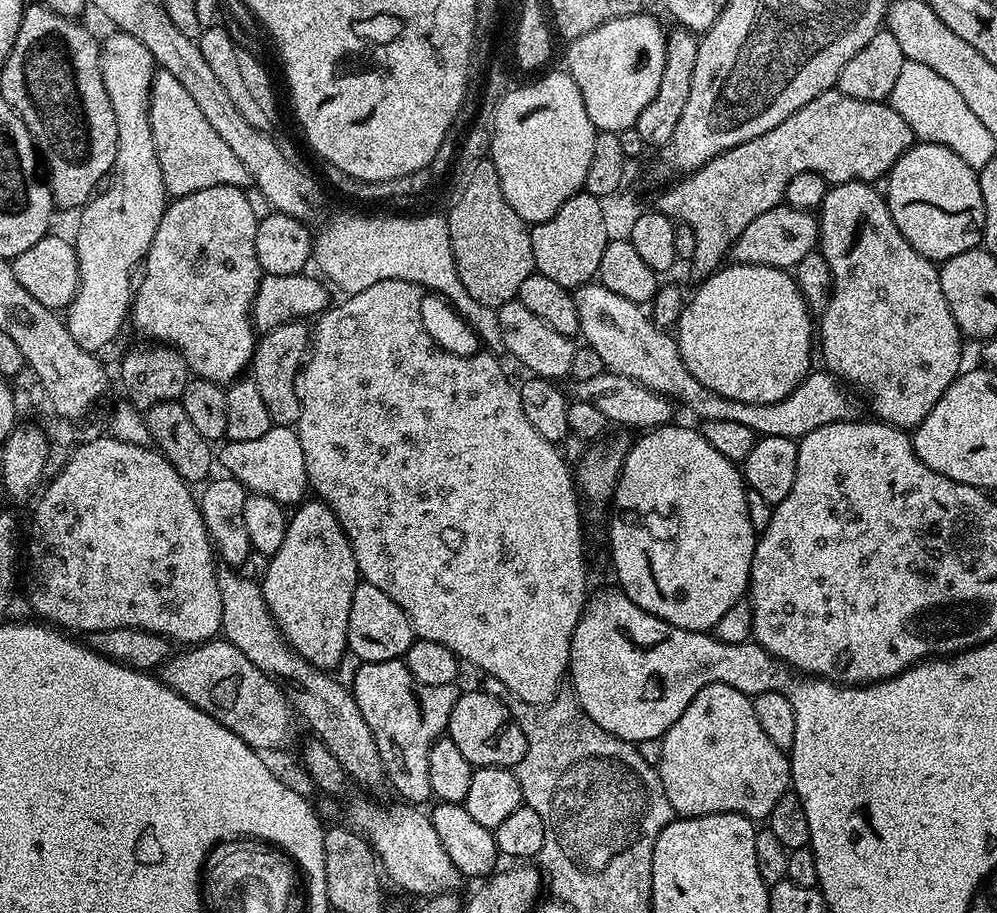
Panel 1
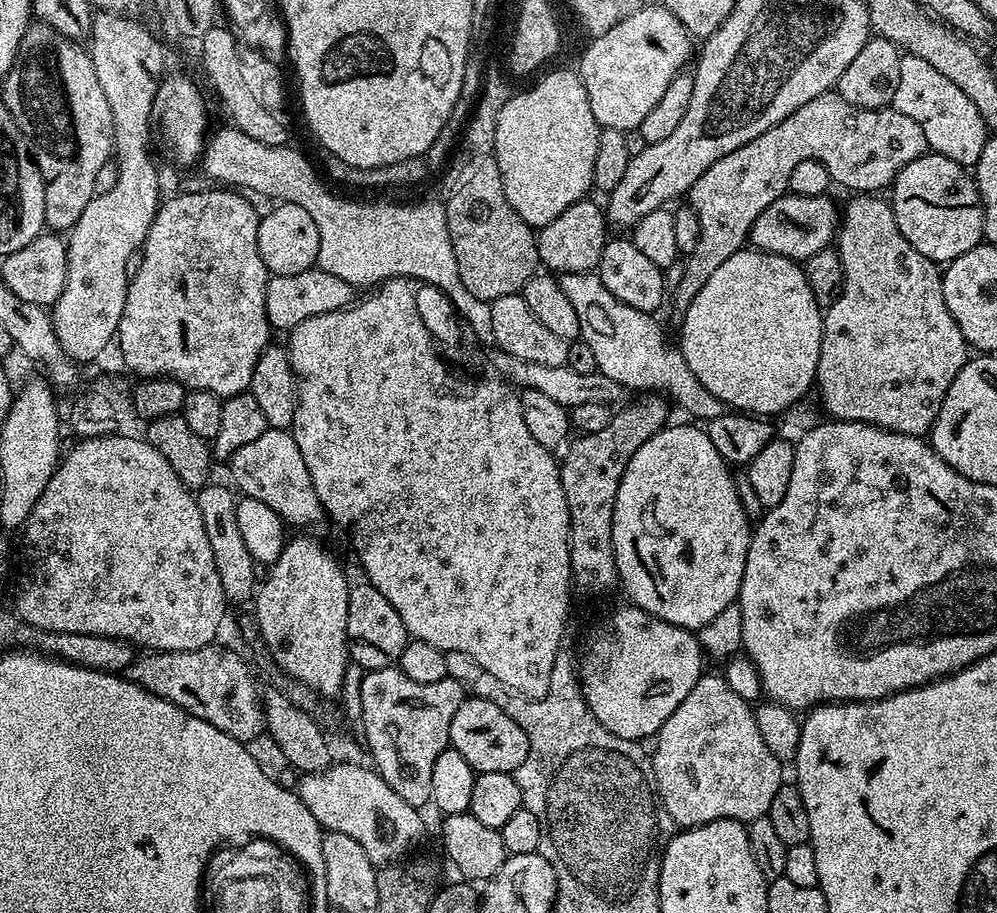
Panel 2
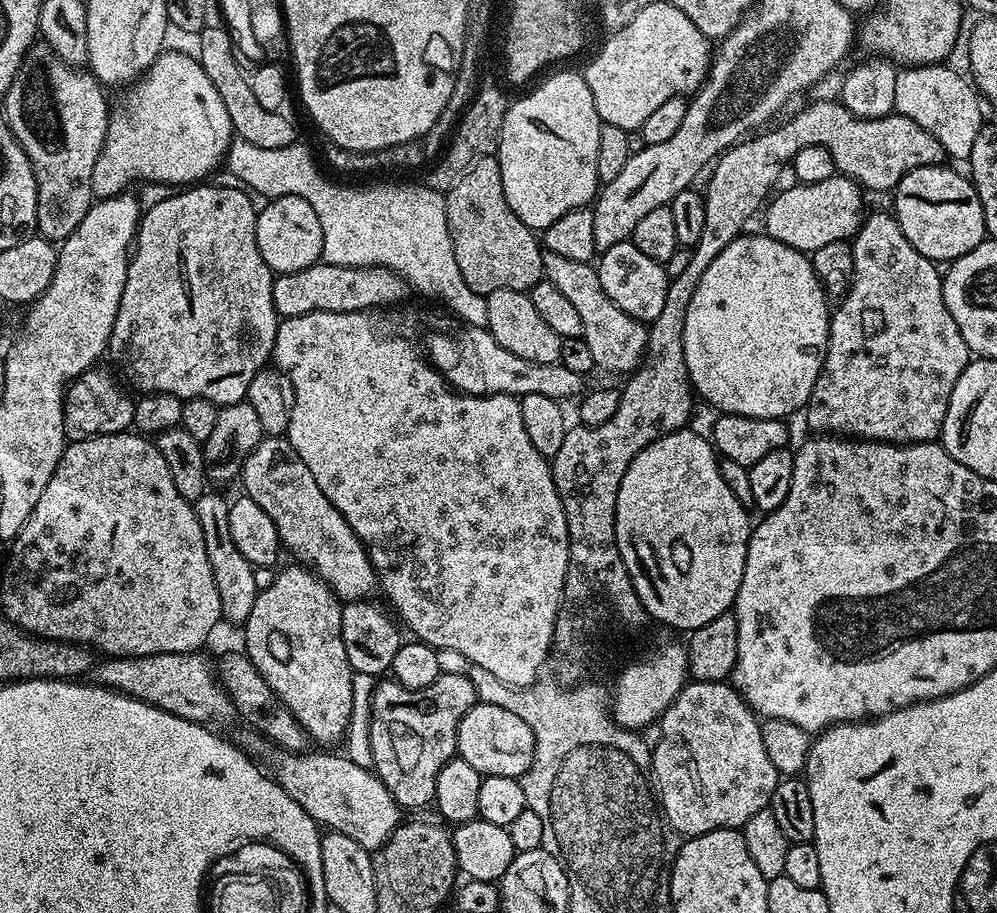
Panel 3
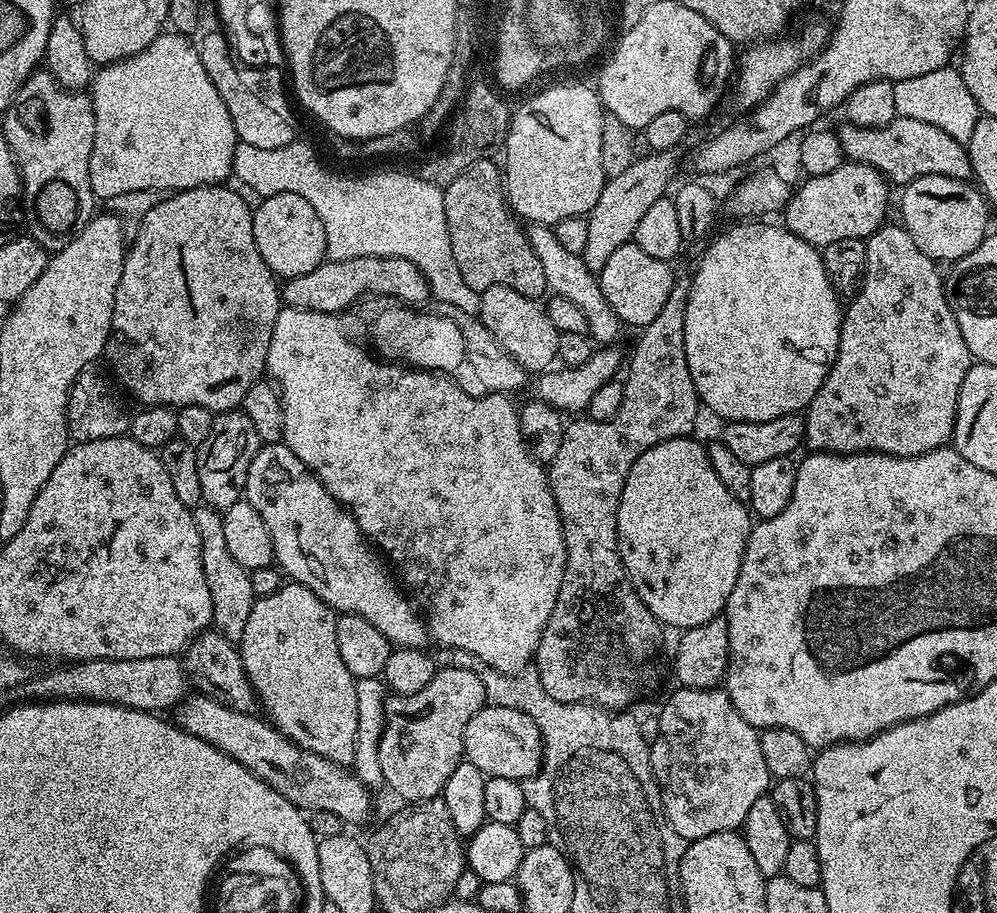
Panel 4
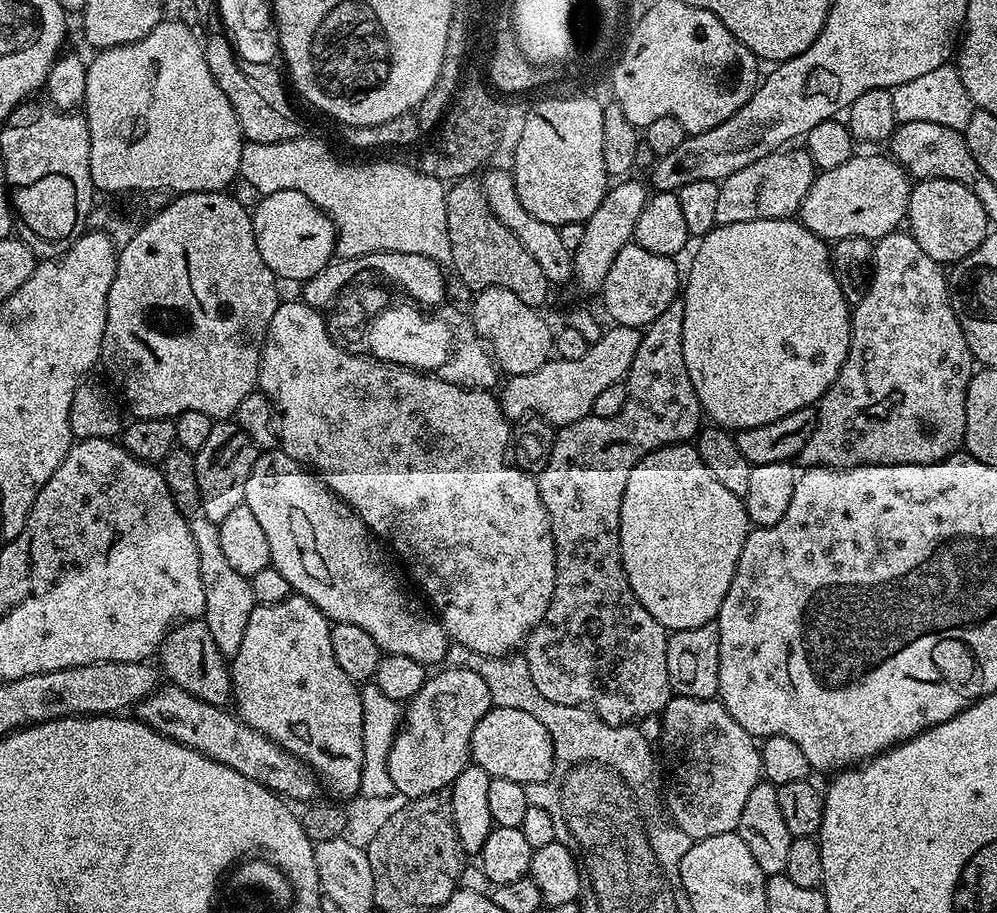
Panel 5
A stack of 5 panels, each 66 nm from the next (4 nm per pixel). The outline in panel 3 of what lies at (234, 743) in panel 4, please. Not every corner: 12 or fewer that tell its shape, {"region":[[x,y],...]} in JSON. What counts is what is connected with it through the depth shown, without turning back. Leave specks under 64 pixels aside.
{"region":[[277,751],[272,779],[316,820],[381,848],[402,809],[347,755]]}

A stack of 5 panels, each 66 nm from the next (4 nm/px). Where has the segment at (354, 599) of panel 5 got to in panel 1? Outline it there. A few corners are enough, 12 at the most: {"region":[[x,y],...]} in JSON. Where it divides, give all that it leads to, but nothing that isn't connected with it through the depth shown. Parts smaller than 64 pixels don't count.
{"region":[[295,427],[228,440],[219,467],[249,493],[299,505],[310,485]]}

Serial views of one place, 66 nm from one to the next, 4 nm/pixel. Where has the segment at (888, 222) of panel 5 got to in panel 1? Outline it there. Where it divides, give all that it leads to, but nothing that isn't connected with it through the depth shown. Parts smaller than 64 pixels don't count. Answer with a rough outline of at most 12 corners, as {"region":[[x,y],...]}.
{"region":[[781,202],[738,234],[738,264],[792,270],[819,239],[811,211]]}

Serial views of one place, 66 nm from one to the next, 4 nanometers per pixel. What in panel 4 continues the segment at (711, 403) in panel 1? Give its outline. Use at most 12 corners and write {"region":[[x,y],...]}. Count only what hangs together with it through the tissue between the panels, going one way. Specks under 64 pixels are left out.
{"region":[[555,227],[526,231],[548,292],[574,302],[597,345],[622,331],[597,273],[558,243]]}

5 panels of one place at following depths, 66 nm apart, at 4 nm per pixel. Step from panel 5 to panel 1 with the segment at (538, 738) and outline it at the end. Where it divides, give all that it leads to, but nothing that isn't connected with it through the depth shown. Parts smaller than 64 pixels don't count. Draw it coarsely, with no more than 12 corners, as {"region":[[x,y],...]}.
{"region":[[457,695],[446,736],[476,768],[515,769],[528,749],[510,710]]}

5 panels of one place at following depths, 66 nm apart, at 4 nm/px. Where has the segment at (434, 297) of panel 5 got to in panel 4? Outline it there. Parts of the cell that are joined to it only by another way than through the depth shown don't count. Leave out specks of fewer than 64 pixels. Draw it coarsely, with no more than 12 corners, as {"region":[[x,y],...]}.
{"region":[[406,258],[319,264],[282,284],[287,307],[343,313],[359,296],[429,303]]}

